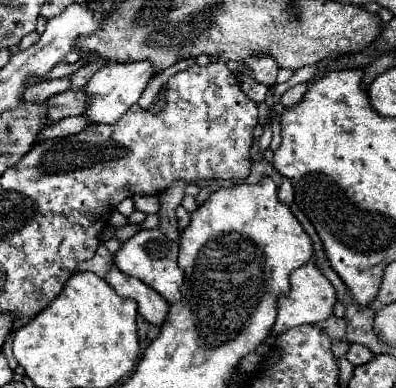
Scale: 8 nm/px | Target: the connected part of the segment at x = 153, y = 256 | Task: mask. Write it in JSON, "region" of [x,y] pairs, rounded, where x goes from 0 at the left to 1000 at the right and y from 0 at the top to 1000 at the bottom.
{"region":[[[366,590],[351,595],[341,611],[316,621],[306,642],[290,652],[290,688],[331,714],[356,719],[366,735],[391,745],[407,765],[417,765],[422,781],[447,781],[457,771],[457,729],[462,729],[462,693],[447,683],[452,631],[442,621],[427,621],[407,595]]]}

